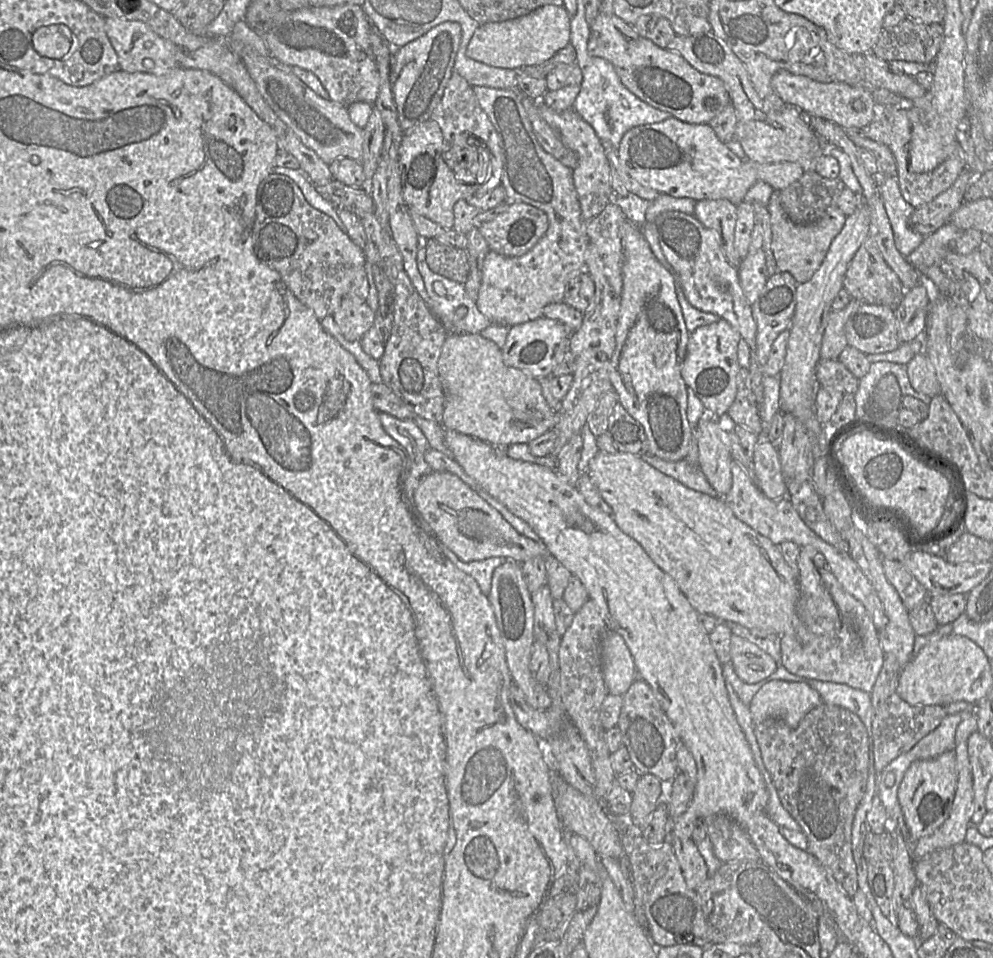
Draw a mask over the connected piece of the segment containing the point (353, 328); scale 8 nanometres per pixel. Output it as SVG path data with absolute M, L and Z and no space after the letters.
M346 297L332 315L344 337L349 341L360 341L363 335L374 325L374 312L359 297Z

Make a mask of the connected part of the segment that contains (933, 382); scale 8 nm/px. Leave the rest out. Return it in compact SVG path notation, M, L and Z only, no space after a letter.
M920 351L907 363L907 373L912 387L930 397L940 394L935 369L927 355Z

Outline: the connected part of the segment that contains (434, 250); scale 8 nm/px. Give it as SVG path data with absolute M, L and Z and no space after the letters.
M435 238L425 240L426 262L436 274L464 284L470 273L469 256L457 248Z

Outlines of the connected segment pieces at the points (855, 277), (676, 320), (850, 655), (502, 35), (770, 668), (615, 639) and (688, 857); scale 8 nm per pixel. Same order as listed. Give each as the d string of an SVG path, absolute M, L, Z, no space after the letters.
M870 237L866 238L851 260L843 281L843 289L847 290L852 299L887 306L893 310L907 292L897 274L882 256L875 238L873 241Z
M625 220L620 225L619 233L623 248L623 288L615 335L616 346L610 361L610 381L619 396L619 403L644 428L646 454L666 461L682 460L688 454L694 431L687 417L688 387L681 376L690 332L677 299L674 278L655 257L641 229Z
M801 547L796 576L800 597L795 632L781 638L780 665L797 676L843 683L870 693L886 656L872 617L840 584L825 556L814 547Z
M545 5L518 18L480 24L468 47L469 58L489 66L519 70L550 59L571 39L570 15L563 6Z
M737 635L731 637L730 654L735 673L748 684L764 680L778 668L772 656Z
M607 629L601 641L601 655L608 692L623 696L637 678L636 666L624 638Z
M673 831L667 841L673 847L688 887L695 891L701 883L709 879L707 865L698 851L697 844L691 839L676 837Z

